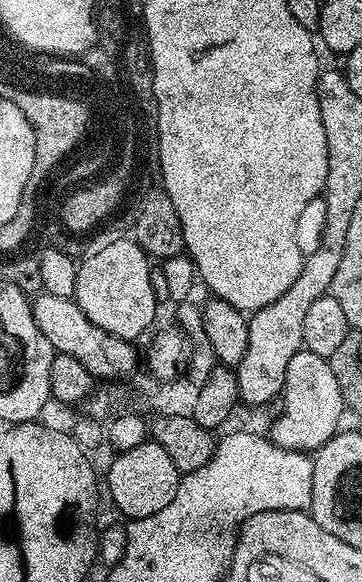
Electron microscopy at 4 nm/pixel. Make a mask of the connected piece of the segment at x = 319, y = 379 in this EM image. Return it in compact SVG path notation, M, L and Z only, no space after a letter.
M305 349L296 353L288 365L286 386L281 394L284 411L281 418L275 418L274 428L268 431L269 438L289 451L317 452L318 448L339 430L344 404L340 385L336 385L336 376L330 368L329 359Z

